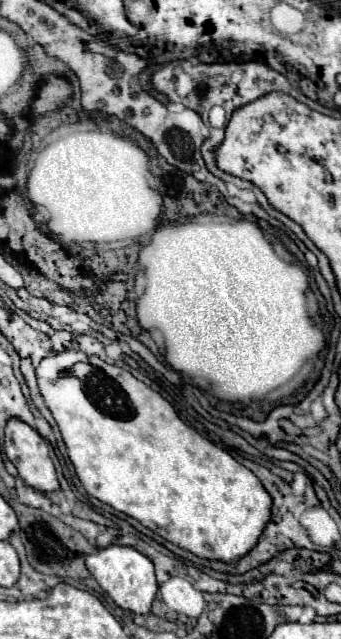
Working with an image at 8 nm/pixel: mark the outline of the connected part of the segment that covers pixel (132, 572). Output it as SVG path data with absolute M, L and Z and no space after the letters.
M109 545L105 549L95 551L93 555L87 555L87 569L97 579L101 589L109 593L109 597L127 611L147 615L151 611L151 603L159 591L159 583L155 579L155 567L149 557L139 553L133 547L125 545Z

